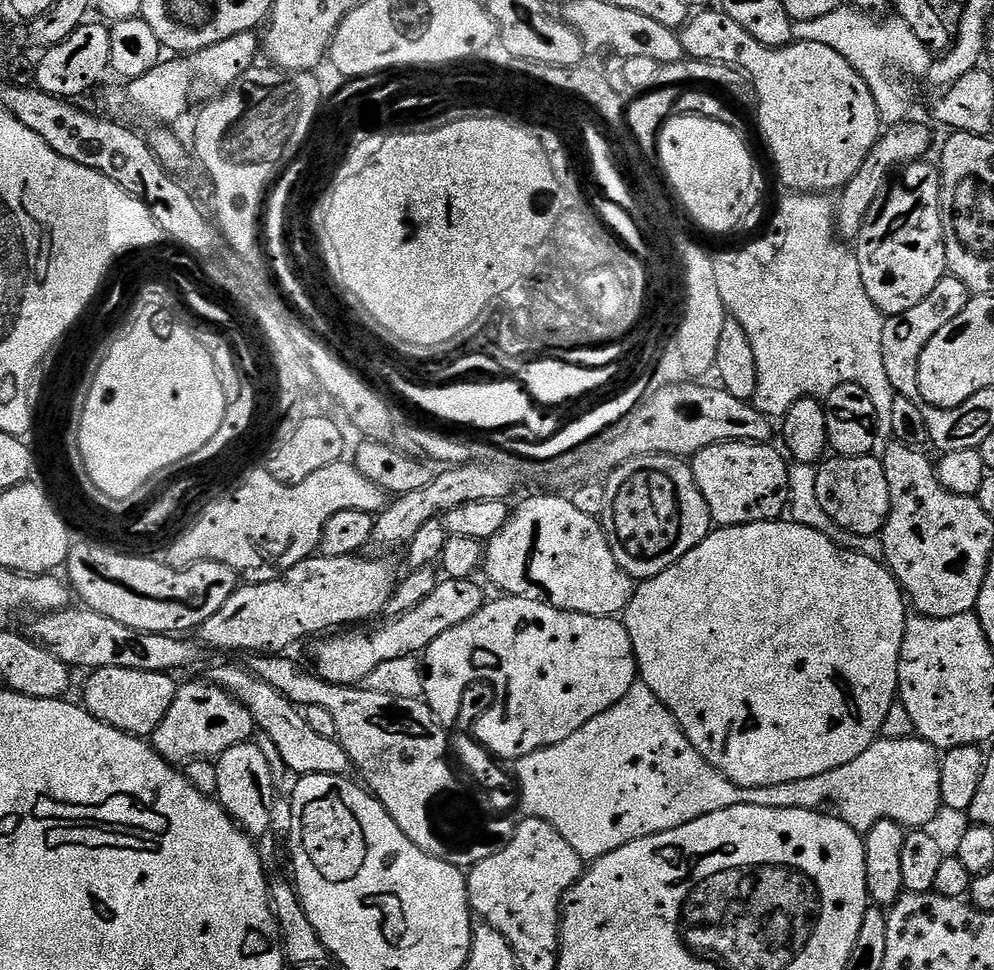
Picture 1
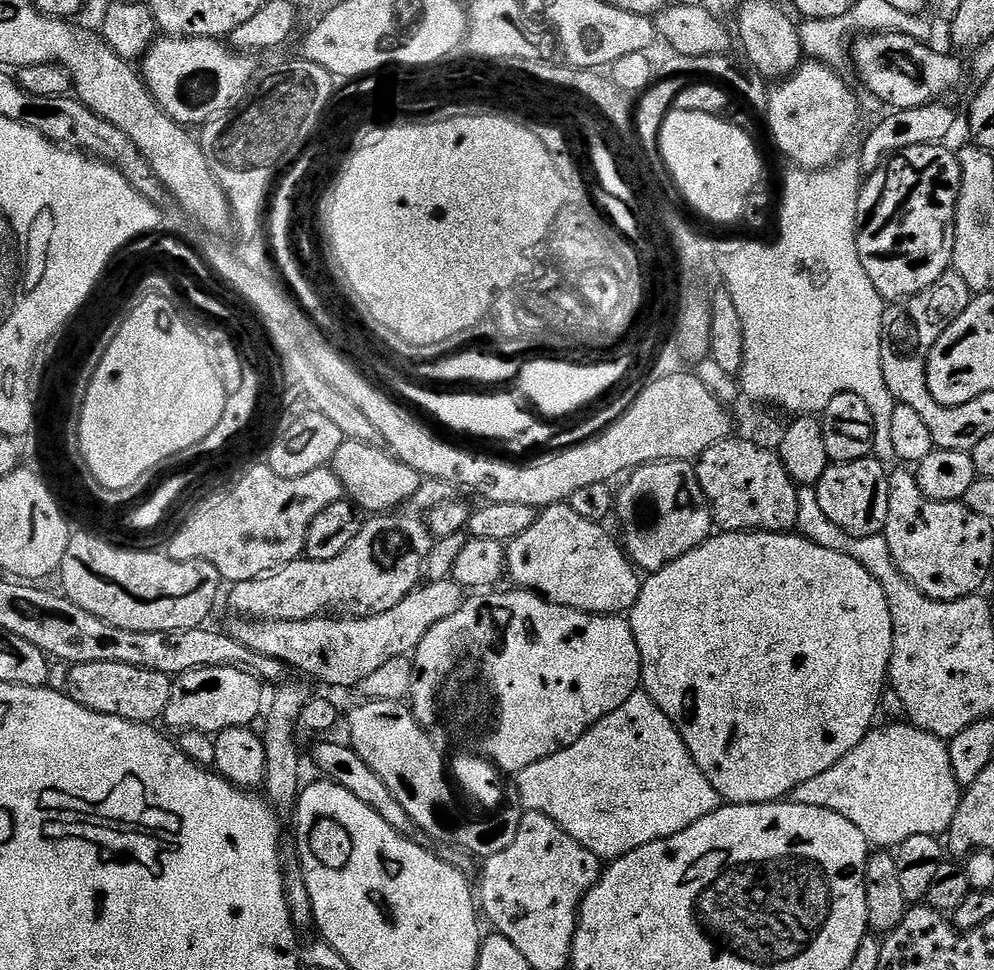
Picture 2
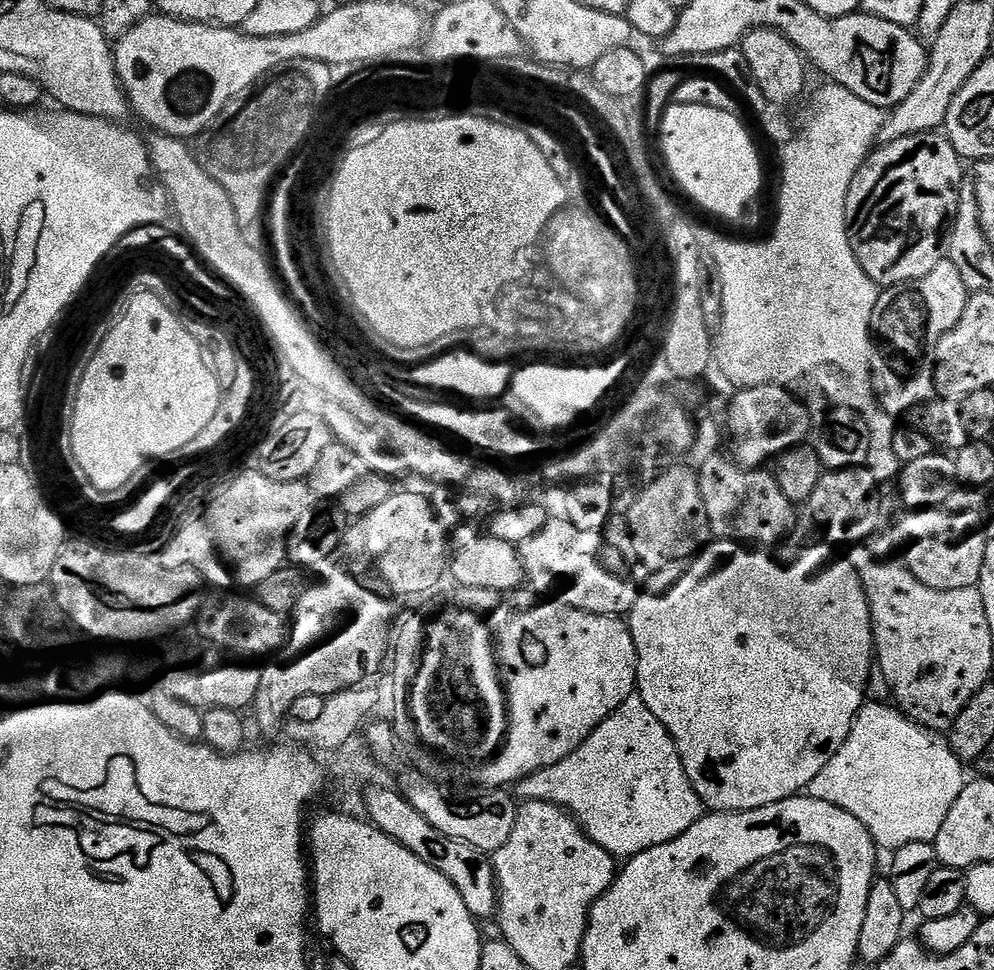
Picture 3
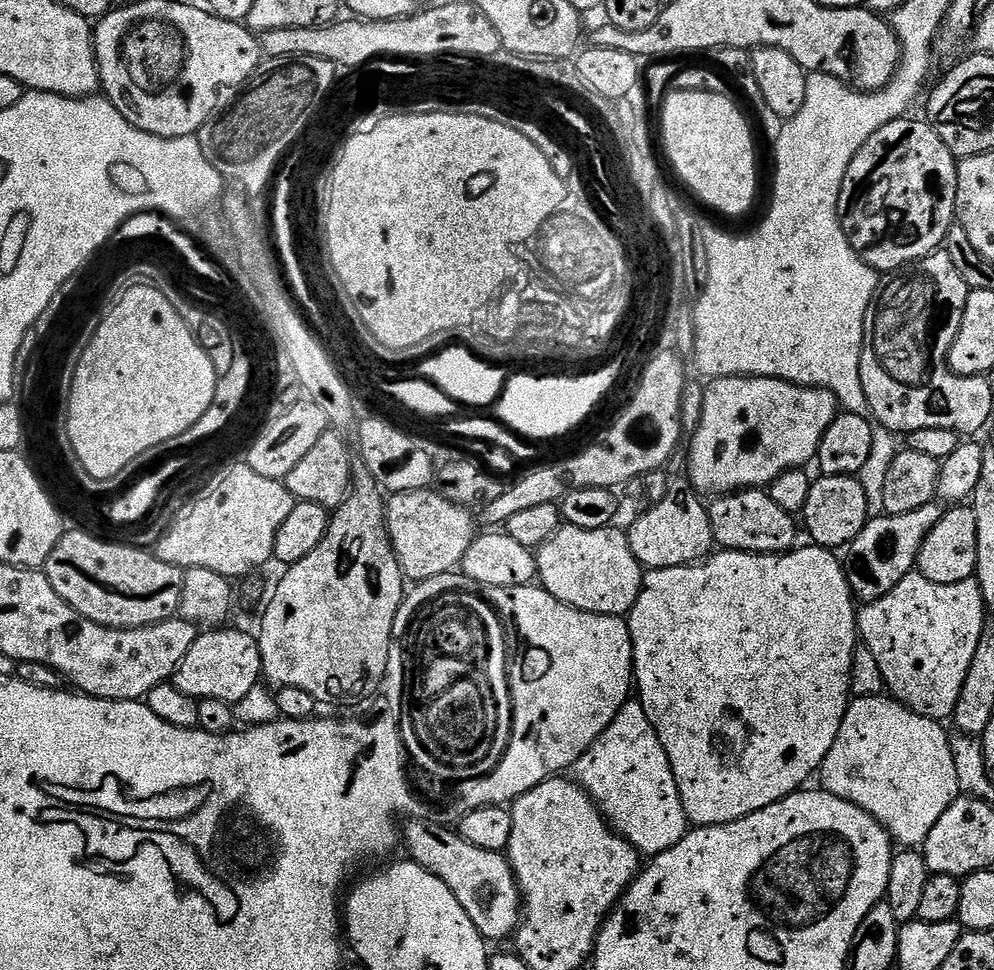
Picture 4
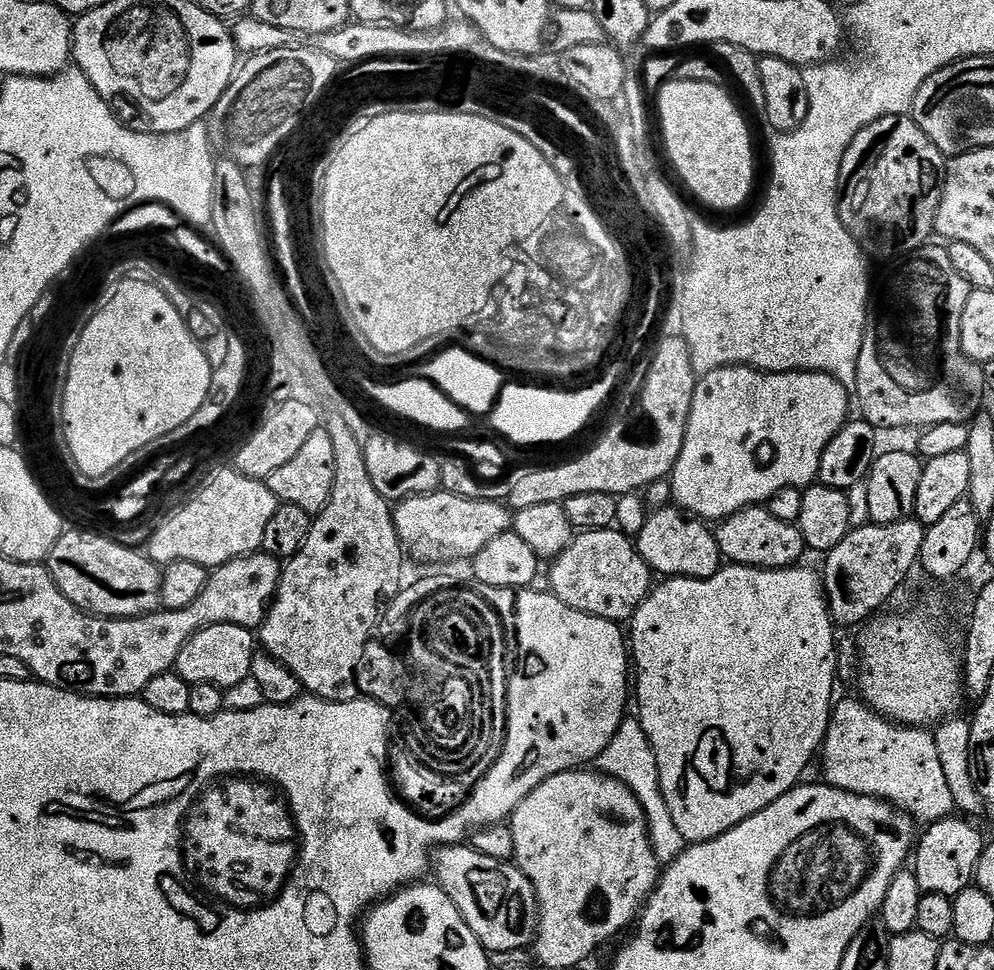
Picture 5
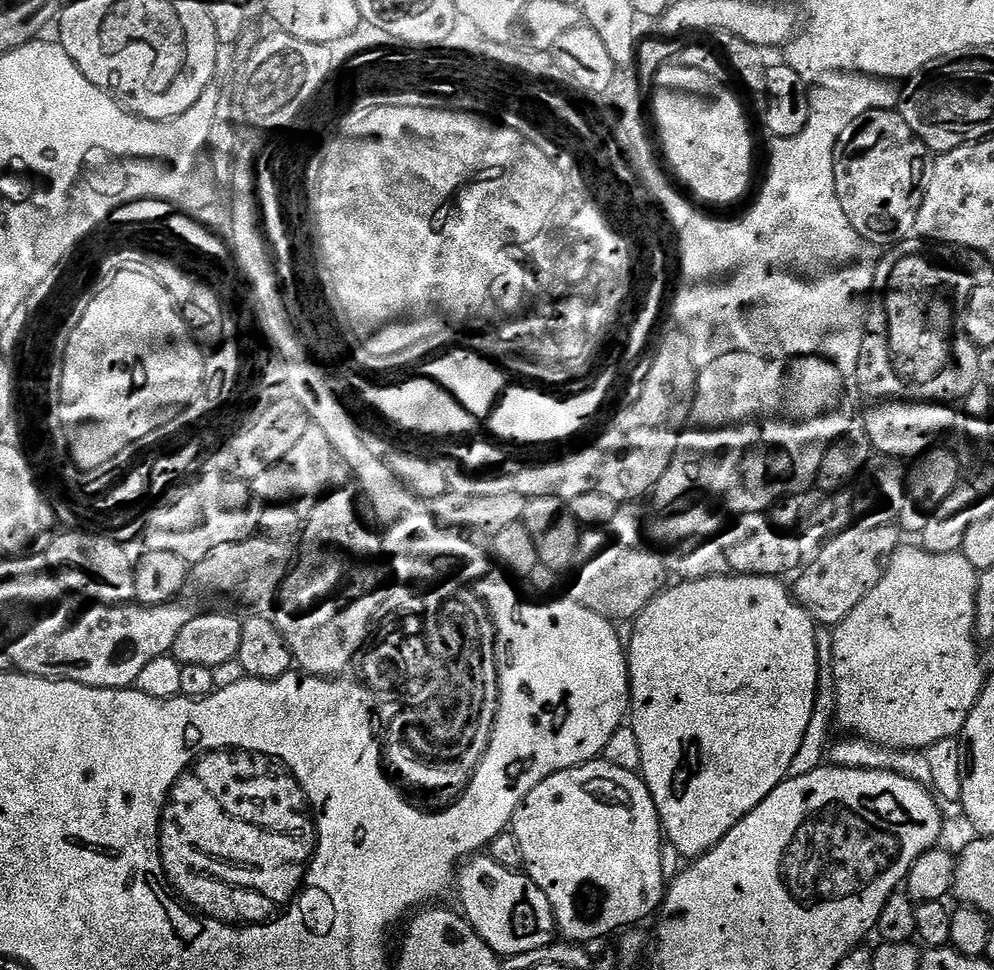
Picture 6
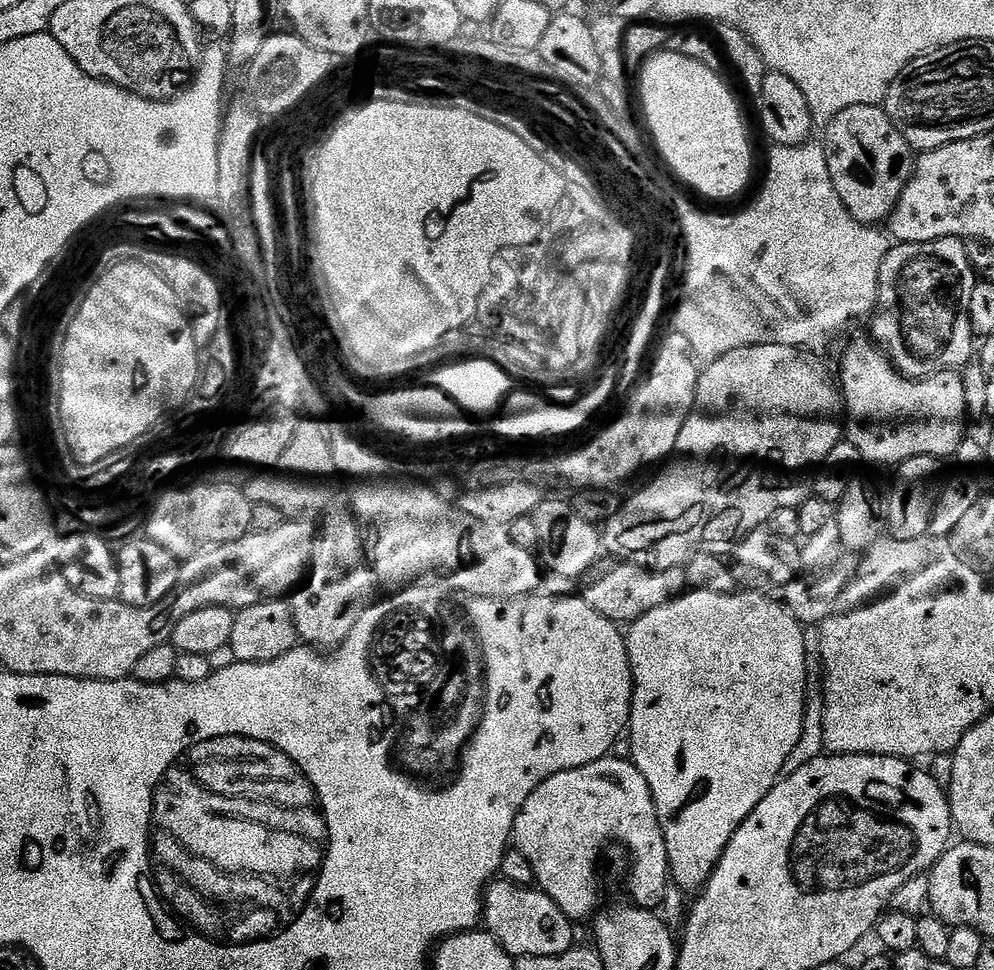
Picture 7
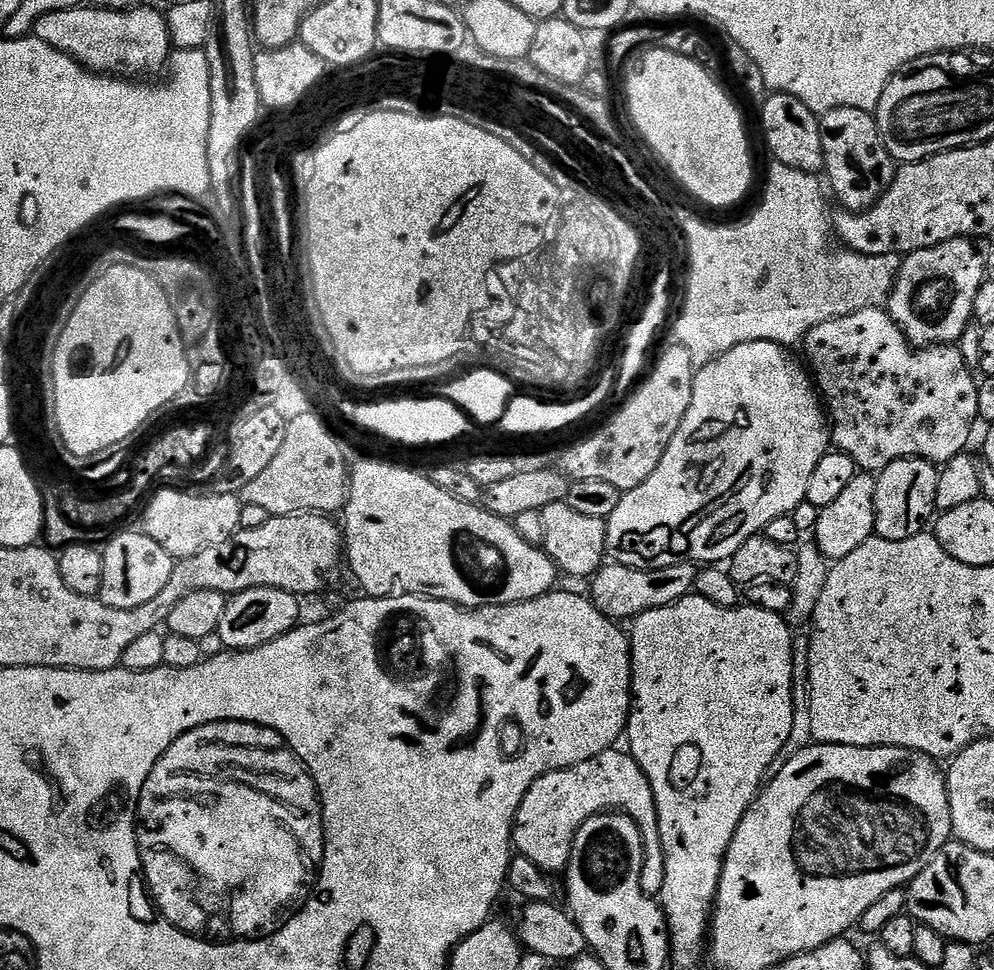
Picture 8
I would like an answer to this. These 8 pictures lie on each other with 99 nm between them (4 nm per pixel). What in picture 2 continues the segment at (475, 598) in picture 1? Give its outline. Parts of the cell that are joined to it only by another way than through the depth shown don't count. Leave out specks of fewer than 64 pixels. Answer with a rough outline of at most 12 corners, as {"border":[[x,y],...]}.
{"border":[[421,583],[386,614],[234,620],[228,633],[332,688],[415,652],[465,589]]}

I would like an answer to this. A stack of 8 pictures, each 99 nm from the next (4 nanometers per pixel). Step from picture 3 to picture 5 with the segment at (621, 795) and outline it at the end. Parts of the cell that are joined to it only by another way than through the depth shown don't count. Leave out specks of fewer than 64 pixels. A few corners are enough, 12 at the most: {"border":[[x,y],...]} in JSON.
{"border":[[625,718],[598,768],[638,798],[661,862],[686,847],[650,738]]}

